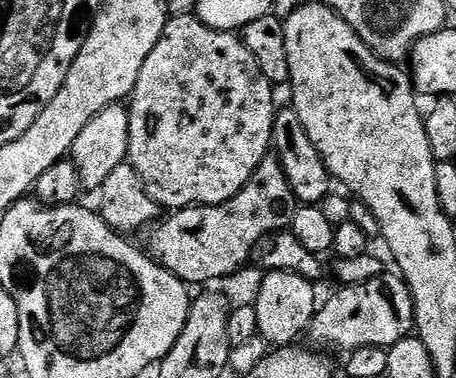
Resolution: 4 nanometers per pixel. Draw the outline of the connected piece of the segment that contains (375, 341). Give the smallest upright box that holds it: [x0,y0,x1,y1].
[306,272,414,352]

